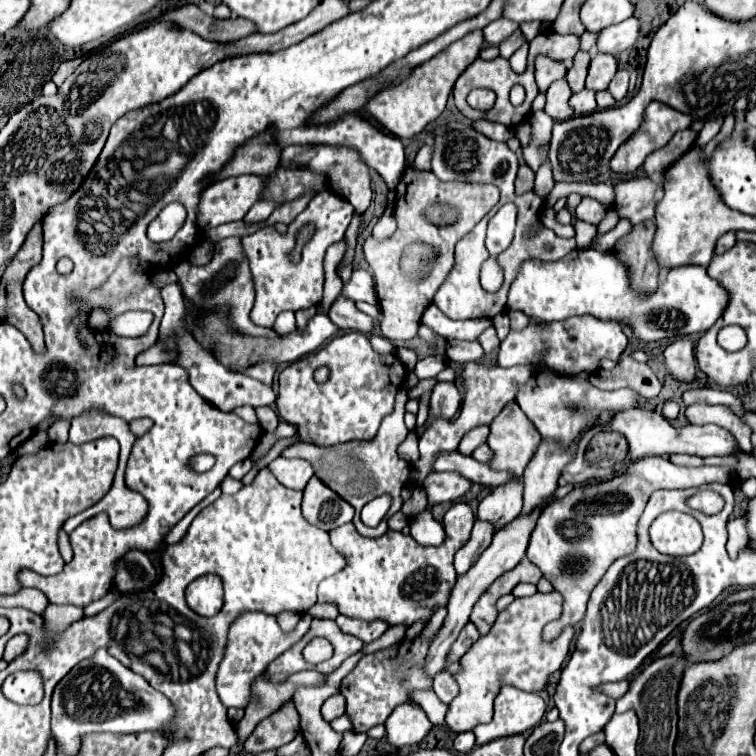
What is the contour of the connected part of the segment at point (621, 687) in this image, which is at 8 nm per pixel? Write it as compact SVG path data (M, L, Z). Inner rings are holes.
M628 679L618 681L618 683L606 683L606 685L602 685L602 691L604 691L604 693L608 693L610 697L618 699L620 695L624 695L624 693L628 691Z

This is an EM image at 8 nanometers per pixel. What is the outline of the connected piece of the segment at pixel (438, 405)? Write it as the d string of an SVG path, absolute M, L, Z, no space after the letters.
M436 383L430 399L430 415L424 427L428 429L436 419L452 419L460 407L460 401L462 397L454 383Z

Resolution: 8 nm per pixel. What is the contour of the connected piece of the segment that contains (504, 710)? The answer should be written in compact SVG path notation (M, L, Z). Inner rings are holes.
M504 685L494 699L494 719L488 725L478 725L474 729L476 743L484 745L500 737L526 733L540 725L544 713L546 703L538 693Z

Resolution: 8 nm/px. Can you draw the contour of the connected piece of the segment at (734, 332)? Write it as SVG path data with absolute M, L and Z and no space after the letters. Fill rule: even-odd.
M728 325L717 335L717 342L726 351L738 351L746 345L746 335L738 325Z

